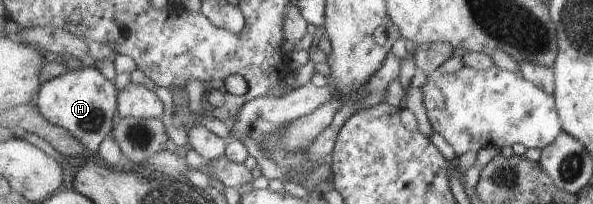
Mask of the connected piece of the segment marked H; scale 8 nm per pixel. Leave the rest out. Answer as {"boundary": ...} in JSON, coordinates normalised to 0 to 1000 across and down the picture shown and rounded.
{"boundary":[[[137,324],[130,348],[115,348],[105,377],[74,402],[61,525],[84,603],[108,623],[142,711],[148,711],[148,730],[164,740],[192,623],[192,564],[201,554],[201,466],[199,426],[175,377],[175,358],[165,348],[162,324]]]}

